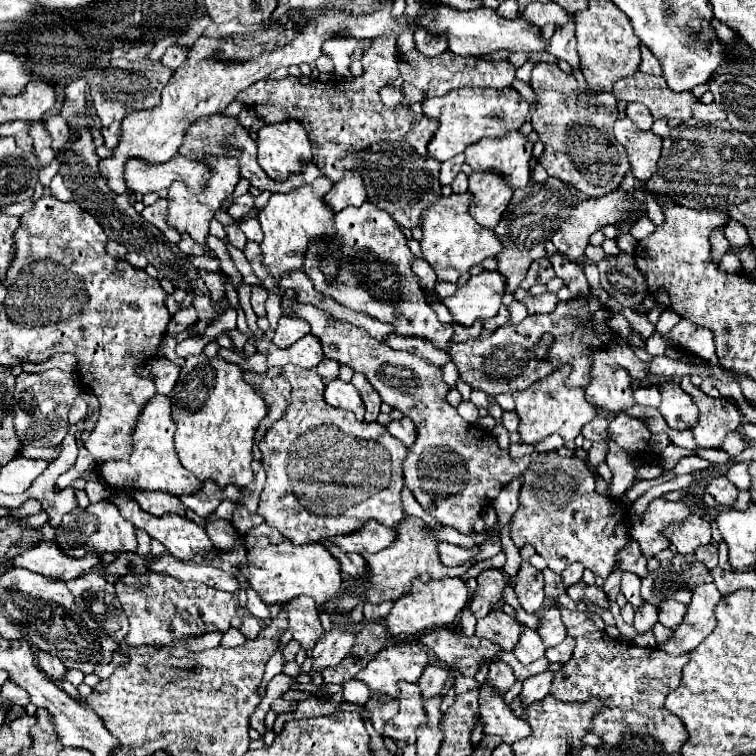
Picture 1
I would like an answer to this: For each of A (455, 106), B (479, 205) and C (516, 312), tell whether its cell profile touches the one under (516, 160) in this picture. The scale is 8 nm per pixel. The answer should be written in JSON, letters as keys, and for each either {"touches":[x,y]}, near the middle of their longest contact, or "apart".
{"A":{"touches":[490,137]},"B":{"touches":[498,175]},"C":"apart"}

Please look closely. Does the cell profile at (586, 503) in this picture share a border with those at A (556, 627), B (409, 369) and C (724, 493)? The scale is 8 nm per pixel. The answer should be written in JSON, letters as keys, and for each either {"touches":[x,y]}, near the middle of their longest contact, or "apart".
{"A":"apart","B":{"touches":[526,466]},"C":"apart"}

